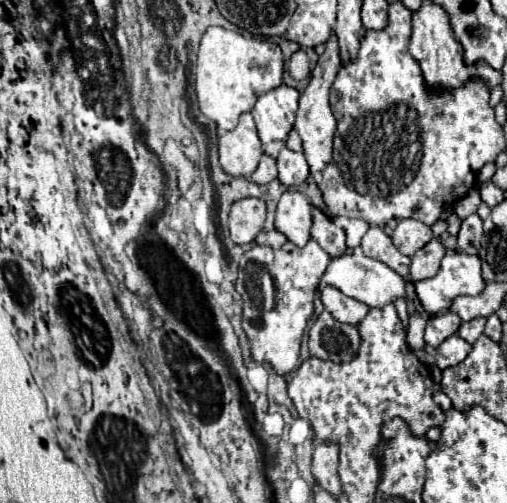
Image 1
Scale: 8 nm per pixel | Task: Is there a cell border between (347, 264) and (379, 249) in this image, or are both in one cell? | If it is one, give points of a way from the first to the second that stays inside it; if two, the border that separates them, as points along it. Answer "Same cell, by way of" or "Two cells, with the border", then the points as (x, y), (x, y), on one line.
Two cells, with the border (359, 249), (368, 257), (381, 261), (384, 265), (390, 267), (392, 271), (401, 275), (406, 281)

